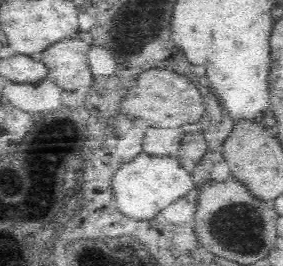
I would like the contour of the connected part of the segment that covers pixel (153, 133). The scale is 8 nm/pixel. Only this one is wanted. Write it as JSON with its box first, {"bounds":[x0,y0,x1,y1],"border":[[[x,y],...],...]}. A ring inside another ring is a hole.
{"bounds":[142,127,186,156],"border":[[[147,127],[142,144],[142,152],[156,153],[159,156],[178,156],[186,135],[181,127]]]}

